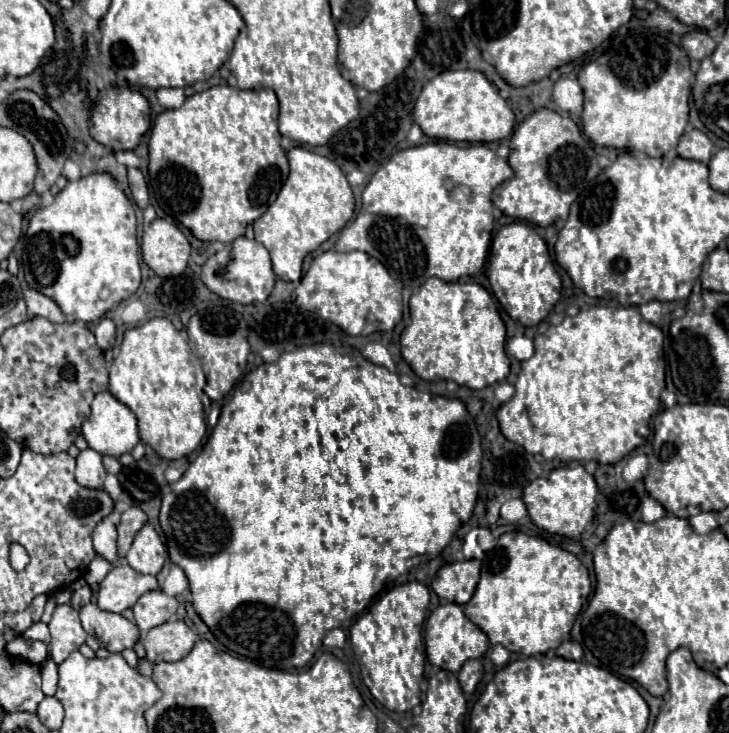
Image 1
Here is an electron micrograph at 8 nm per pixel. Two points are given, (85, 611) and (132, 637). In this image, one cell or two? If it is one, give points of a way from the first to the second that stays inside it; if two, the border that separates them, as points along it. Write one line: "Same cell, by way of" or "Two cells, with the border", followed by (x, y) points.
Same cell, by way of (108, 628)

